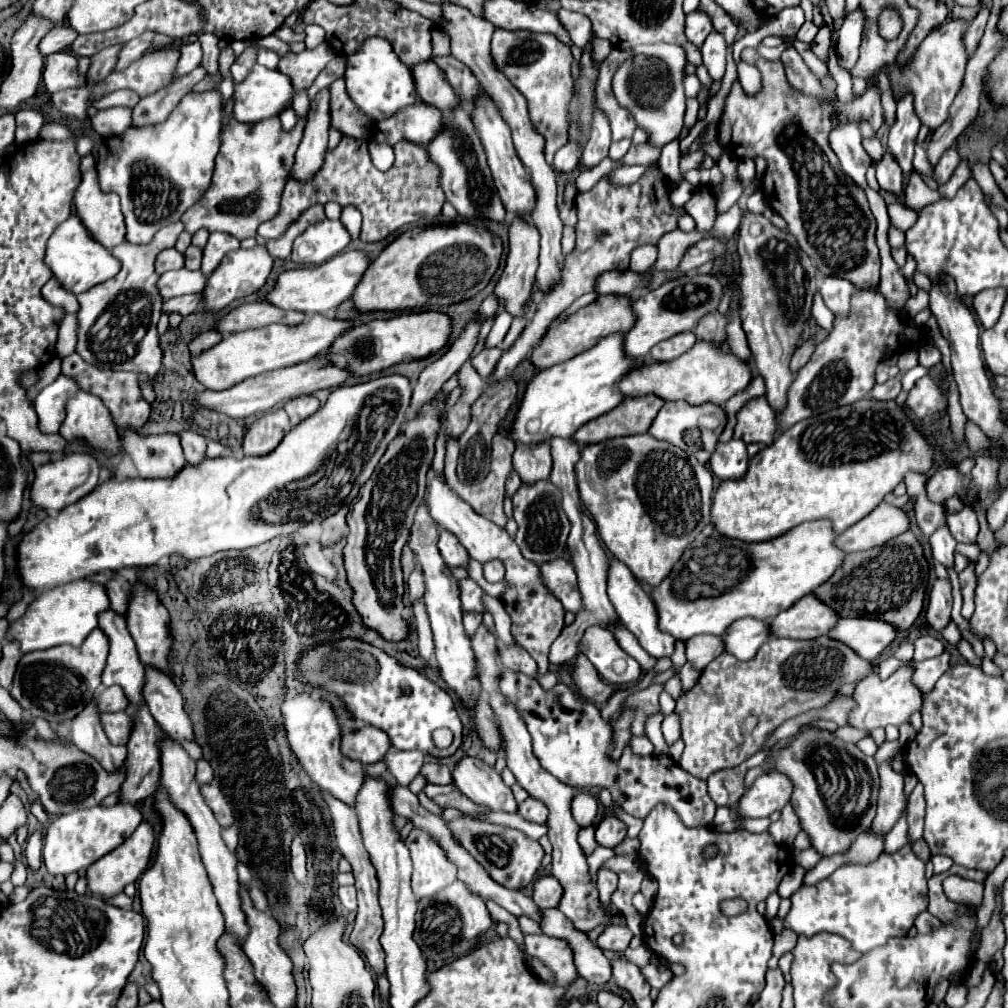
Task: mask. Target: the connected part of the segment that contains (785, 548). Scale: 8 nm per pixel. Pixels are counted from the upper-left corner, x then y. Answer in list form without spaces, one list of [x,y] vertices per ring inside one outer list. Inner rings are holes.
[[[829,519],[809,521],[787,531],[781,537],[769,541],[757,541],[757,543],[731,539],[723,533],[715,533],[711,537],[699,535],[699,539],[695,539],[695,543],[687,547],[679,563],[675,563],[671,575],[663,579],[659,587],[653,589],[661,631],[673,635],[675,639],[687,641],[703,633],[723,635],[731,627],[731,623],[743,617],[773,619],[781,611],[793,607],[801,597],[811,595],[843,565],[847,553],[843,553],[835,545],[835,539],[837,539],[837,531],[833,529],[833,523]]]

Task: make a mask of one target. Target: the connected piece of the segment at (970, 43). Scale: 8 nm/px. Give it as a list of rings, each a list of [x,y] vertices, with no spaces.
[[[981,7],[979,13],[977,13],[977,17],[969,23],[969,27],[967,27],[967,31],[965,31],[965,47],[967,47],[967,53],[969,53],[969,55],[975,51],[977,43],[979,43],[979,39],[981,39],[981,35],[983,35],[987,19],[989,19],[989,9],[987,9],[987,7]]]

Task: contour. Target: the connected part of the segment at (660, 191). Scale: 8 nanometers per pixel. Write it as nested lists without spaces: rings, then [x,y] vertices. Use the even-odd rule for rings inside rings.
[[[651,165],[649,171],[633,185],[615,185],[607,177],[603,177],[591,191],[577,193],[577,245],[575,251],[565,257],[561,287],[555,287],[545,297],[541,297],[533,321],[527,325],[527,329],[521,333],[515,345],[501,355],[491,379],[503,379],[503,375],[509,375],[525,359],[529,349],[545,335],[547,327],[555,321],[555,317],[559,317],[577,297],[593,291],[597,275],[611,269],[629,269],[633,249],[641,245],[657,245],[665,233],[675,231],[679,227],[677,221],[681,215],[685,215],[685,209],[673,207],[669,203],[671,189],[667,185],[669,183],[659,171],[659,165]]]

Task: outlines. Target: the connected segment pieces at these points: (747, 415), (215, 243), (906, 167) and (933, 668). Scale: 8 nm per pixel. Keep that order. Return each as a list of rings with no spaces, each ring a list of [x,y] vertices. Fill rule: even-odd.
[[[765,397],[749,401],[737,413],[735,439],[743,439],[745,443],[771,445],[777,437],[777,415],[767,403]]]
[[[213,233],[203,249],[203,263],[201,263],[201,273],[209,275],[219,263],[221,259],[229,253],[229,251],[237,251],[239,249],[239,241],[227,233]]]
[[[905,91],[903,97],[897,103],[897,117],[895,123],[889,129],[889,141],[887,141],[887,151],[899,161],[903,173],[913,171],[913,147],[915,147],[915,137],[919,133],[921,121],[915,113],[915,103],[911,91]]]
[[[945,651],[943,655],[935,659],[925,659],[921,663],[911,663],[913,665],[913,683],[923,691],[929,693],[937,679],[949,669],[949,653]]]

